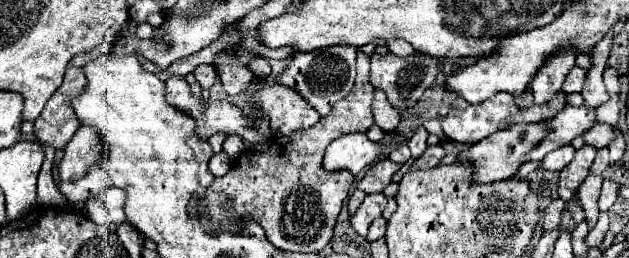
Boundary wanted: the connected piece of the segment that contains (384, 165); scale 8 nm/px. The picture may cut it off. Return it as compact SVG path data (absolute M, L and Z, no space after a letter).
M379 160L377 164L373 164L365 178L357 184L359 190L363 190L365 194L373 194L373 192L383 192L383 188L391 182L391 176L401 168L401 164L395 164L391 160Z

